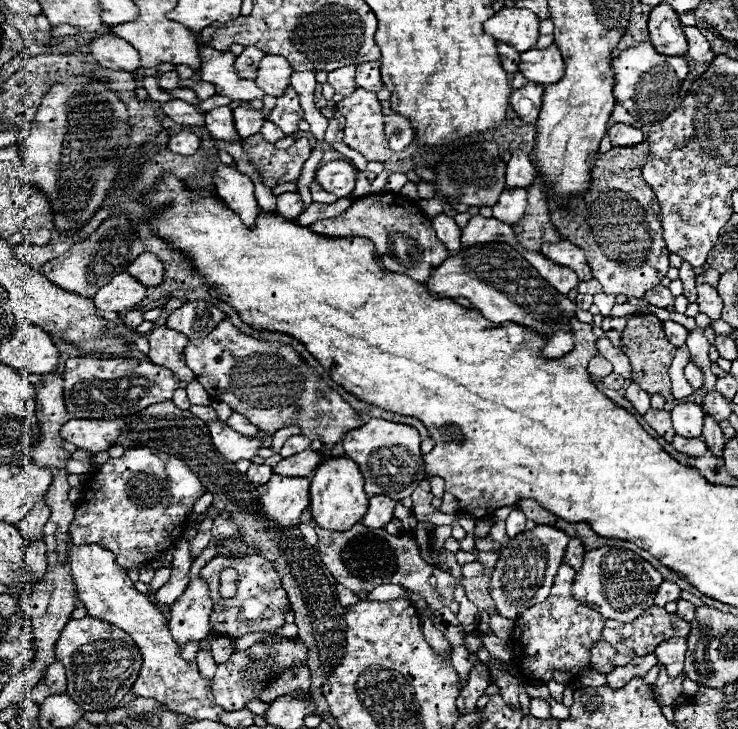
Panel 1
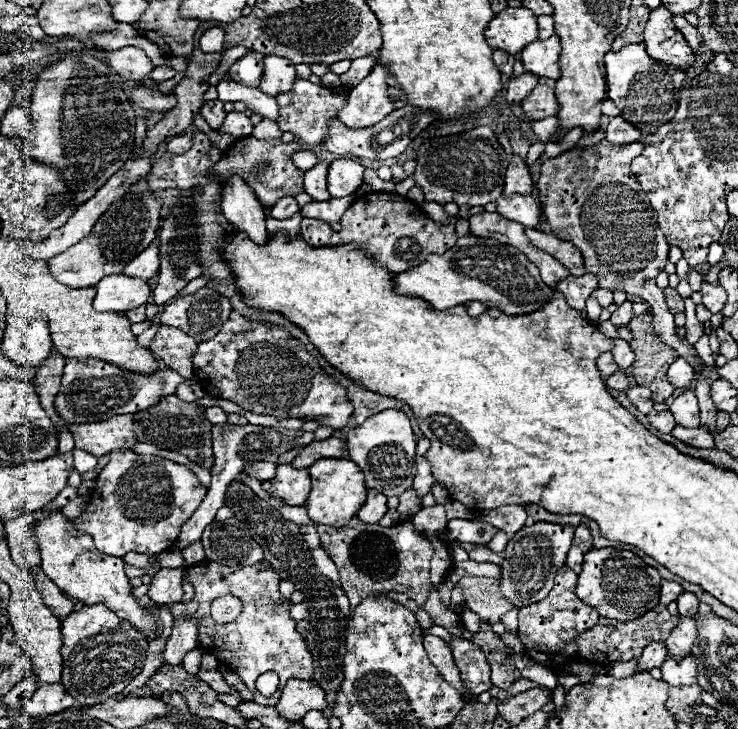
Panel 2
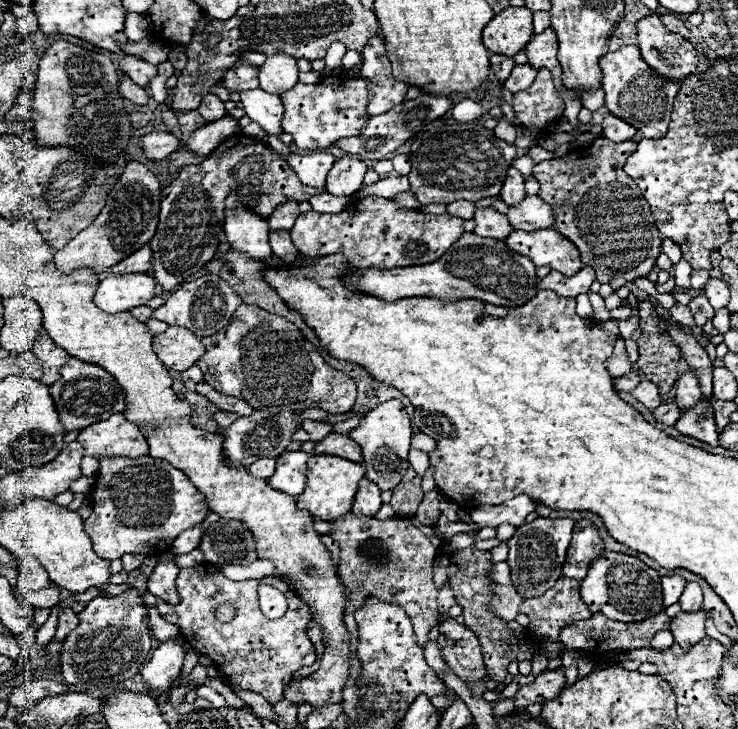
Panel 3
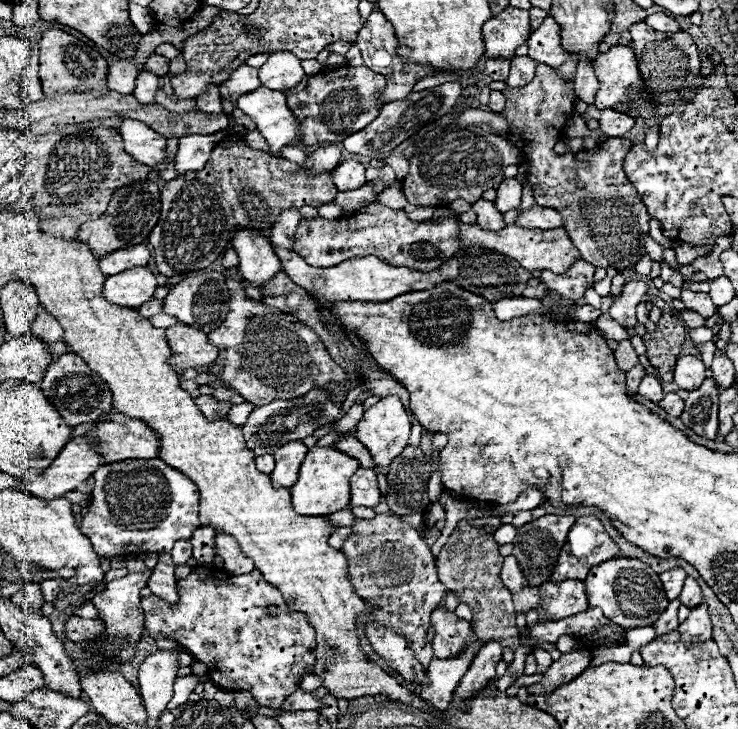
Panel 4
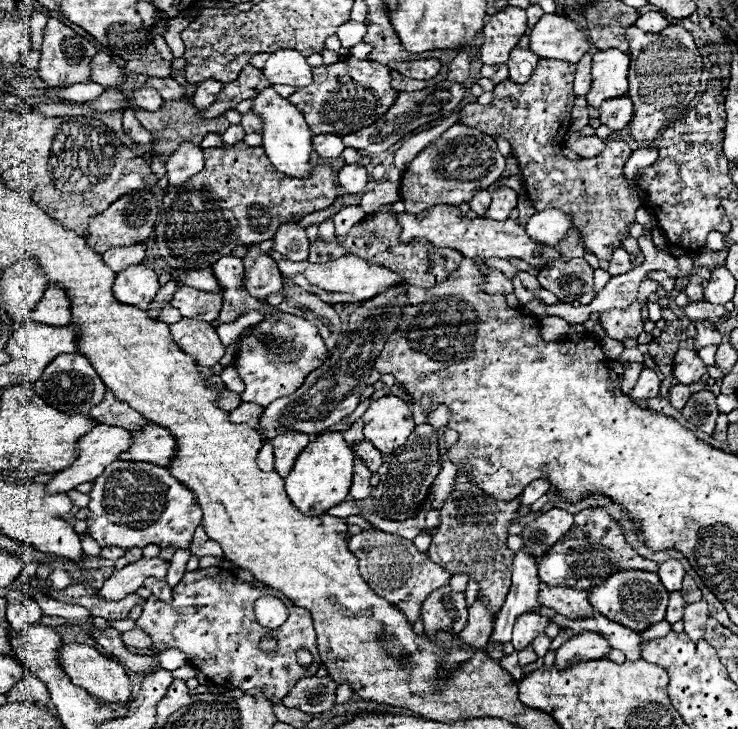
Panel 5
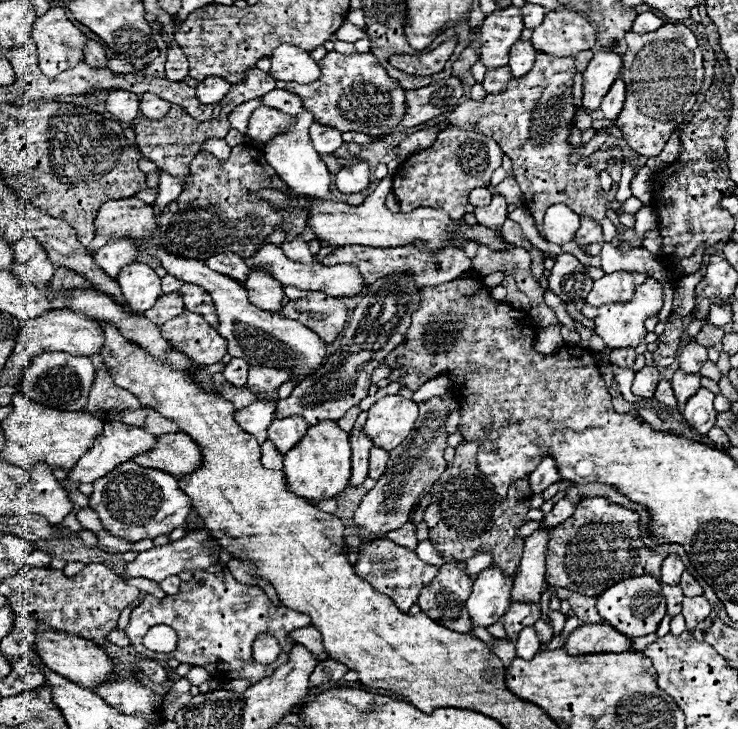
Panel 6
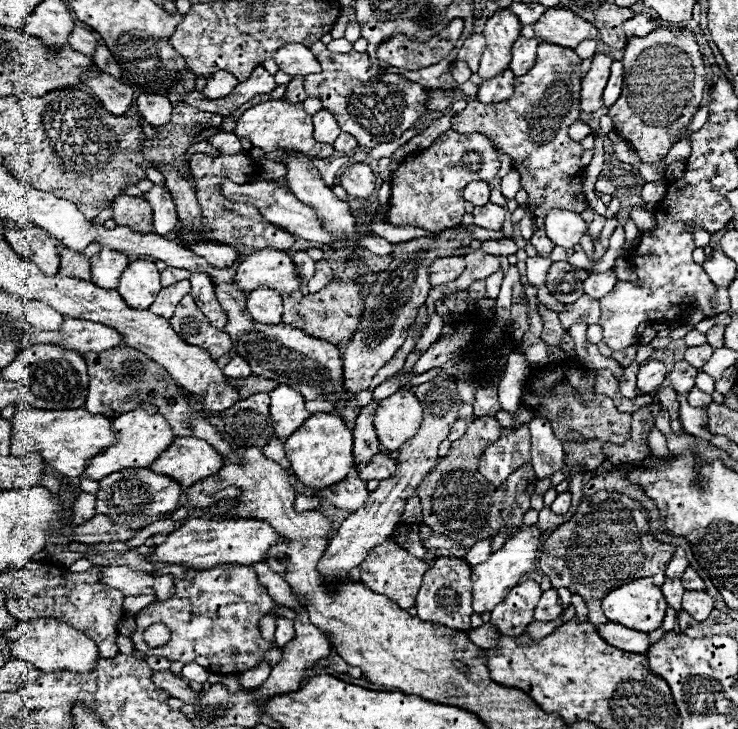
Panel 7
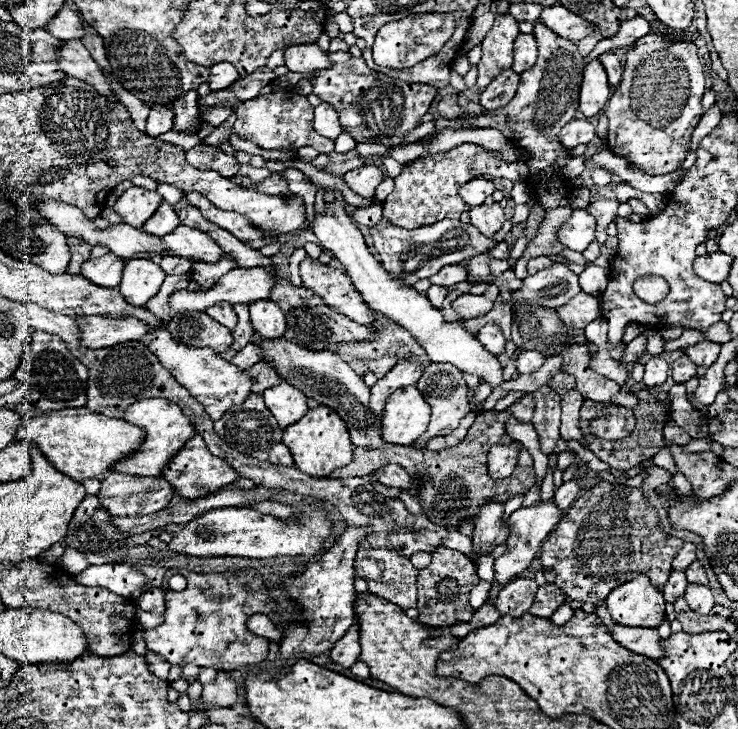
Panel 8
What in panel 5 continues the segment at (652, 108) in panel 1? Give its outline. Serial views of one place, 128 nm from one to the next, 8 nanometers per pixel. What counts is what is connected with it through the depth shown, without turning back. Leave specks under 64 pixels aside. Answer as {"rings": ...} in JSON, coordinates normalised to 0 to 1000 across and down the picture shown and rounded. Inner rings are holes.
{"rings":[[[827,66],[805,74],[802,82],[802,121],[794,129],[797,145],[810,148],[816,137],[843,132],[851,126],[851,88],[854,77]],[[886,200],[881,203],[864,203],[859,206],[859,211],[854,214],[854,219],[848,222],[846,228],[846,239],[848,239],[848,250],[851,252],[862,252],[862,244],[864,244],[864,236],[878,230],[881,225],[886,225],[892,217],[892,206]]]}

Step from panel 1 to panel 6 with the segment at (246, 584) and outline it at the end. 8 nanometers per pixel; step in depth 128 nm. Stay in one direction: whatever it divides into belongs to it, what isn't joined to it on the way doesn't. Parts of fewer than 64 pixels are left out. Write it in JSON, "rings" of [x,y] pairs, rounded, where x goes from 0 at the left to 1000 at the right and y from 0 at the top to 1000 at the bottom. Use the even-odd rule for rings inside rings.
{"rings":[[[306,776],[301,779],[285,779],[285,785],[266,785],[257,798],[244,801],[241,818],[225,818],[222,823],[214,823],[209,818],[198,818],[176,842],[176,856],[168,861],[173,870],[182,892],[192,897],[195,903],[206,903],[214,908],[225,905],[241,905],[260,914],[279,916],[293,933],[309,936],[320,930],[331,930],[339,936],[350,936],[360,927],[369,927],[371,916],[388,911],[388,900],[396,889],[396,881],[390,870],[401,861],[420,859],[420,845],[398,840],[393,834],[374,834],[363,823],[360,812],[350,804],[333,804],[325,801]],[[211,856],[228,856],[241,870],[241,886],[230,897],[214,897],[206,892],[198,892],[192,886],[192,875],[201,867],[201,861]],[[350,870],[369,870],[379,881],[379,900],[371,911],[350,911],[341,903],[341,881],[350,875]]]}

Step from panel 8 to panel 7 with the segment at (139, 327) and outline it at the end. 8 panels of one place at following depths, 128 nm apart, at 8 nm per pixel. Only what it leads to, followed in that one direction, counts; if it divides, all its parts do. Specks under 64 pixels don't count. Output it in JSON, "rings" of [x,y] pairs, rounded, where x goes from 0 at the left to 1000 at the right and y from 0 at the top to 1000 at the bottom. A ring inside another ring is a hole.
{"rings":[[[87,436],[81,455],[46,455],[41,464],[27,472],[27,480],[38,472],[49,469],[76,469],[81,475],[89,475],[89,480],[106,480],[106,483],[141,483],[160,472],[165,472],[165,458],[144,444],[125,442],[125,439],[103,439],[103,436]]]}

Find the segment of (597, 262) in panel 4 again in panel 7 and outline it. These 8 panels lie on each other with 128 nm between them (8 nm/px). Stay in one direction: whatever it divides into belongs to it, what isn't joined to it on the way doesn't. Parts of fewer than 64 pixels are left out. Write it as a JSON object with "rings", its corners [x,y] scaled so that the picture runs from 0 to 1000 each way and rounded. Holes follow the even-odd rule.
{"rings":[[[732,58],[729,63],[729,80],[724,93],[718,93],[715,102],[699,104],[696,110],[696,132],[675,140],[675,143],[650,143],[648,137],[637,137],[634,145],[612,162],[612,178],[623,184],[634,181],[648,181],[648,184],[661,184],[669,189],[672,200],[691,211],[696,219],[696,230],[705,236],[707,258],[715,263],[715,280],[718,291],[726,299],[726,318],[718,326],[718,335],[726,340],[729,351],[743,351],[751,340],[745,326],[737,318],[737,299],[745,288],[759,285],[759,288],[775,288],[775,291],[789,291],[797,283],[794,269],[789,263],[789,230],[786,230],[786,214],[789,214],[789,200],[778,192],[770,189],[770,173],[783,165],[786,156],[786,80],[775,66],[762,66],[756,60],[745,58]]]}

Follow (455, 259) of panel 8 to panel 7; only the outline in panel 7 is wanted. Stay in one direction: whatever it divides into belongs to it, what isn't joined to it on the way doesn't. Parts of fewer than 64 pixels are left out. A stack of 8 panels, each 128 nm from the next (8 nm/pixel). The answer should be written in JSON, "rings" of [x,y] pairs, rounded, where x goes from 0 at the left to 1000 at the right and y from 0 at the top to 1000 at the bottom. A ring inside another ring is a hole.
{"rings":[[[607,313],[602,318],[593,318],[591,324],[569,324],[550,332],[531,335],[528,354],[531,359],[526,368],[512,376],[509,387],[501,392],[501,403],[496,406],[496,439],[491,439],[491,450],[485,450],[485,461],[474,466],[474,472],[466,480],[463,499],[466,499],[466,521],[472,538],[491,538],[501,529],[509,510],[534,488],[534,483],[547,472],[550,453],[558,447],[566,422],[577,412],[583,401],[580,387],[580,368],[583,362],[596,351],[629,351],[634,343],[634,335],[642,329],[642,324],[631,313]]]}

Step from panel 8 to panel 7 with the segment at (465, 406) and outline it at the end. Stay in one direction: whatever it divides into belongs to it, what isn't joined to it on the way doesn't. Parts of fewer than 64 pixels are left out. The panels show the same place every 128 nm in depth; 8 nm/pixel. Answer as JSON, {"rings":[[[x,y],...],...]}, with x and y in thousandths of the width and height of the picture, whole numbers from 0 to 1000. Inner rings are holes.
{"rings":[[[591,516],[583,524],[561,529],[558,535],[575,560],[575,576],[566,590],[566,598],[561,598],[561,604],[553,604],[550,609],[545,609],[542,628],[539,628],[539,647],[534,650],[534,656],[515,661],[515,667],[501,678],[496,697],[491,702],[480,702],[477,708],[472,708],[463,716],[463,722],[458,724],[455,735],[447,741],[439,763],[431,771],[431,785],[436,785],[436,793],[447,804],[461,801],[477,779],[485,779],[493,771],[496,760],[509,746],[518,746],[520,741],[526,741],[534,722],[542,716],[550,680],[561,678],[561,669],[572,661],[572,653],[577,647],[583,647],[583,642],[588,642],[588,636],[593,631],[593,609],[599,604],[604,604],[615,579],[621,576],[621,560],[626,554],[626,549],[618,535],[618,521],[604,521],[604,519]]]}

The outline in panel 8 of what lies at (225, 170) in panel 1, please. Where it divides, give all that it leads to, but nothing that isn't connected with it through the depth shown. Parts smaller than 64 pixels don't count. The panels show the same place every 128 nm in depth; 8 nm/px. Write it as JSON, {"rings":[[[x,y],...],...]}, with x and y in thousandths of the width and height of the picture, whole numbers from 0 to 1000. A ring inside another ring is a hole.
{"rings":[[[347,412],[339,420],[339,436],[344,453],[358,466],[377,466],[388,455],[388,436],[369,412]]]}

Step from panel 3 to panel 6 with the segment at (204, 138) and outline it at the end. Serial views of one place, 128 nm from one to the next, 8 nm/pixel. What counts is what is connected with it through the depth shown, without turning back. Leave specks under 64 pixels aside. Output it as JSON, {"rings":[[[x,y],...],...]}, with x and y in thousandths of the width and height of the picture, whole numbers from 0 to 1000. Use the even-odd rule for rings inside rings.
{"rings":[[[220,236],[217,239],[217,252],[214,252],[214,269],[211,269],[209,280],[206,280],[211,294],[217,296],[222,291],[222,285],[244,269],[244,263],[247,263],[247,250],[241,250],[230,239]]]}

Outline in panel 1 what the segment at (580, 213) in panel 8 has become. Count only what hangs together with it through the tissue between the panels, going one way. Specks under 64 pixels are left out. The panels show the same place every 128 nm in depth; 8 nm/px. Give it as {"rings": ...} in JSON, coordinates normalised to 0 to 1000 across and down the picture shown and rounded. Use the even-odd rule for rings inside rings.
{"rings":[[[707,258],[683,261],[678,274],[667,285],[669,285],[669,299],[675,299],[680,305],[688,305],[688,307],[699,307],[713,294],[715,266]]]}

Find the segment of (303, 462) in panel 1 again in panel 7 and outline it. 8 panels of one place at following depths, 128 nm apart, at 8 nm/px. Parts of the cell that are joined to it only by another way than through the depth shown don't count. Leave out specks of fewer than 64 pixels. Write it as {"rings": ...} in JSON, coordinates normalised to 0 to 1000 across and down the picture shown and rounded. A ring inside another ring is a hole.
{"rings":[[[507,626],[507,631],[485,650],[491,658],[526,658],[537,647],[537,634],[526,626]]]}

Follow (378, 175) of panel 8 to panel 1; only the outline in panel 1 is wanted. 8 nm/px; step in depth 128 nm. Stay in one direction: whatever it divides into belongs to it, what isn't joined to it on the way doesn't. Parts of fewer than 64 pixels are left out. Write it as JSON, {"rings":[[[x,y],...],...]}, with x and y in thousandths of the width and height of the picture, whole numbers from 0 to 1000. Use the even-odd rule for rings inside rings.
{"rings":[[[450,219],[431,230],[428,250],[458,272],[474,269],[482,252],[482,230],[469,219]]]}

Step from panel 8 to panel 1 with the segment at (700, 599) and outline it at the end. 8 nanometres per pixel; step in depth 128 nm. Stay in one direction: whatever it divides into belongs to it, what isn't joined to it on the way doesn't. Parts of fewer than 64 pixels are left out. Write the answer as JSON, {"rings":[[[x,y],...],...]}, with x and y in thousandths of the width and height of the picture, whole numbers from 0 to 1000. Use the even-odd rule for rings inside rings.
{"rings":[[[908,875],[897,883],[892,883],[892,889],[886,892],[892,900],[892,911],[900,911],[900,914],[905,914],[905,919],[913,919],[913,922],[908,922],[911,927],[924,922],[930,881],[932,881],[930,875]]]}

